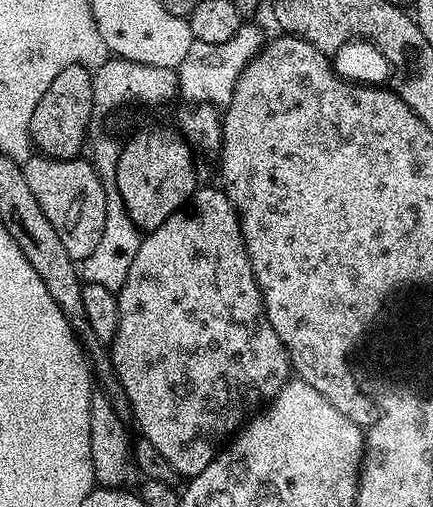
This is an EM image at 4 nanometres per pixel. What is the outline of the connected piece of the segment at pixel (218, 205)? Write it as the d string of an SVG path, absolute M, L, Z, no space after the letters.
M197 188L192 198L162 227L143 234L138 255L134 255L134 263L130 263L130 275L126 275L126 283L118 290L118 331L110 342L112 370L118 375L122 387L132 404L132 421L140 428L139 436L145 441L154 443L158 455L170 463L175 472L184 479L191 479L206 471L206 467L220 452L222 446L249 420L253 411L259 410L265 403L271 402L280 388L290 379L288 352L278 339L278 331L270 327L270 319L264 310L264 297L260 294L258 283L254 279L254 271L250 267L250 259L246 251L246 243L240 226L240 216L224 194L223 188Z

